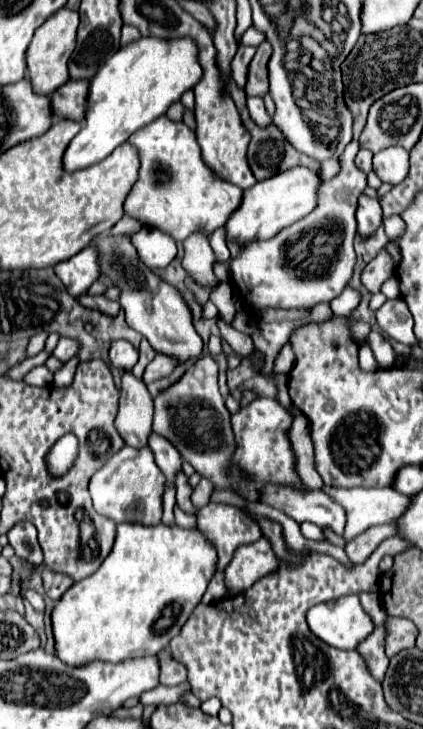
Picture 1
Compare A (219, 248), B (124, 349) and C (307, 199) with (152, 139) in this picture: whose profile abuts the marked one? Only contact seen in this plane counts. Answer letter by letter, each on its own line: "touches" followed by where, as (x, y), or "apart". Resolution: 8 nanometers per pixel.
A: touches (215, 230)
B: apart
C: touches (234, 209)

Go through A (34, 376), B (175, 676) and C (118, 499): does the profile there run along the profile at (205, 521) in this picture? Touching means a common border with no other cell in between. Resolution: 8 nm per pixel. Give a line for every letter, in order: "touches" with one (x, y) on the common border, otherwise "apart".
A: apart
B: apart
C: apart

